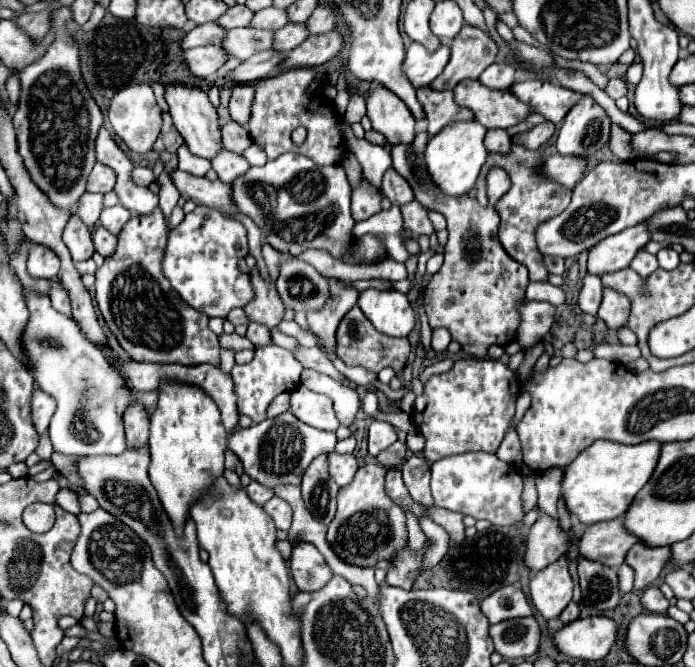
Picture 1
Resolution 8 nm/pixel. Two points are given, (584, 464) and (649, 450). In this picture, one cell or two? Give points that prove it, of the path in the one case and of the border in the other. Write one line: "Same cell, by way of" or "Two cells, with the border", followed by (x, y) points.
Same cell, by way of (600, 463)

